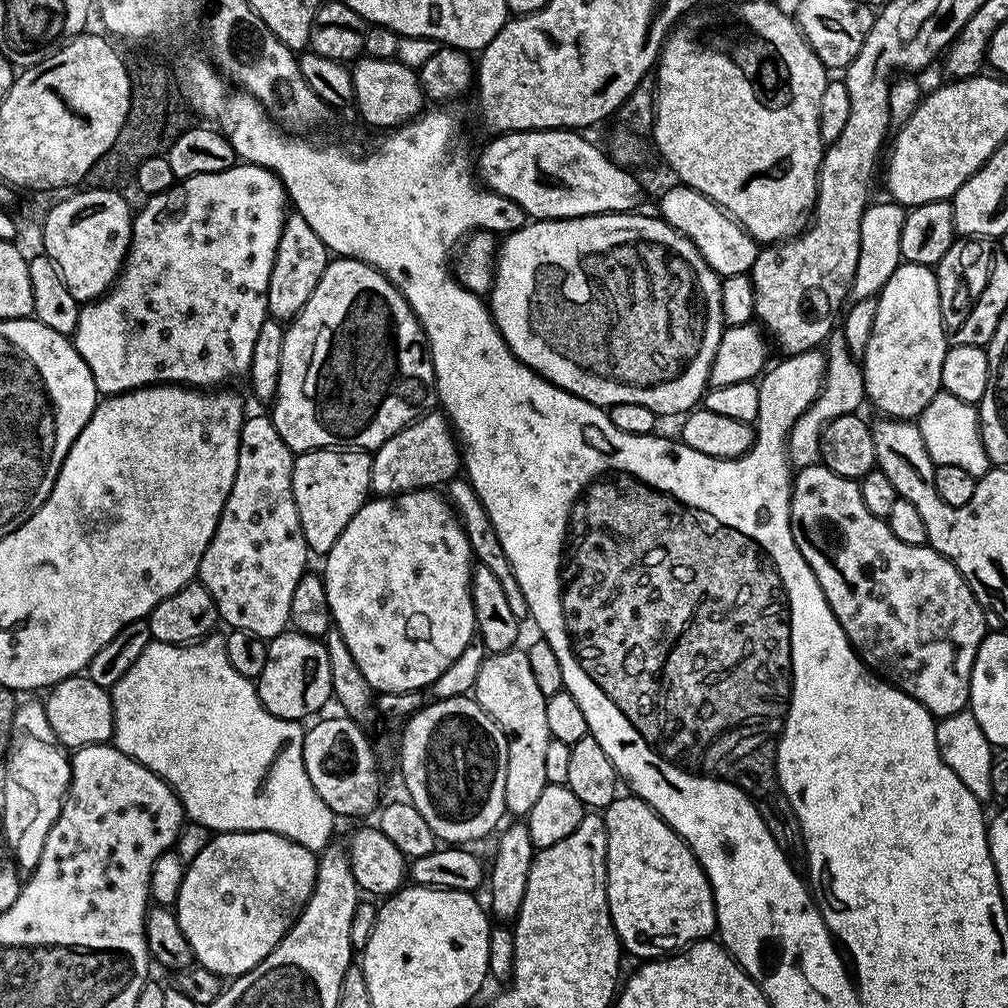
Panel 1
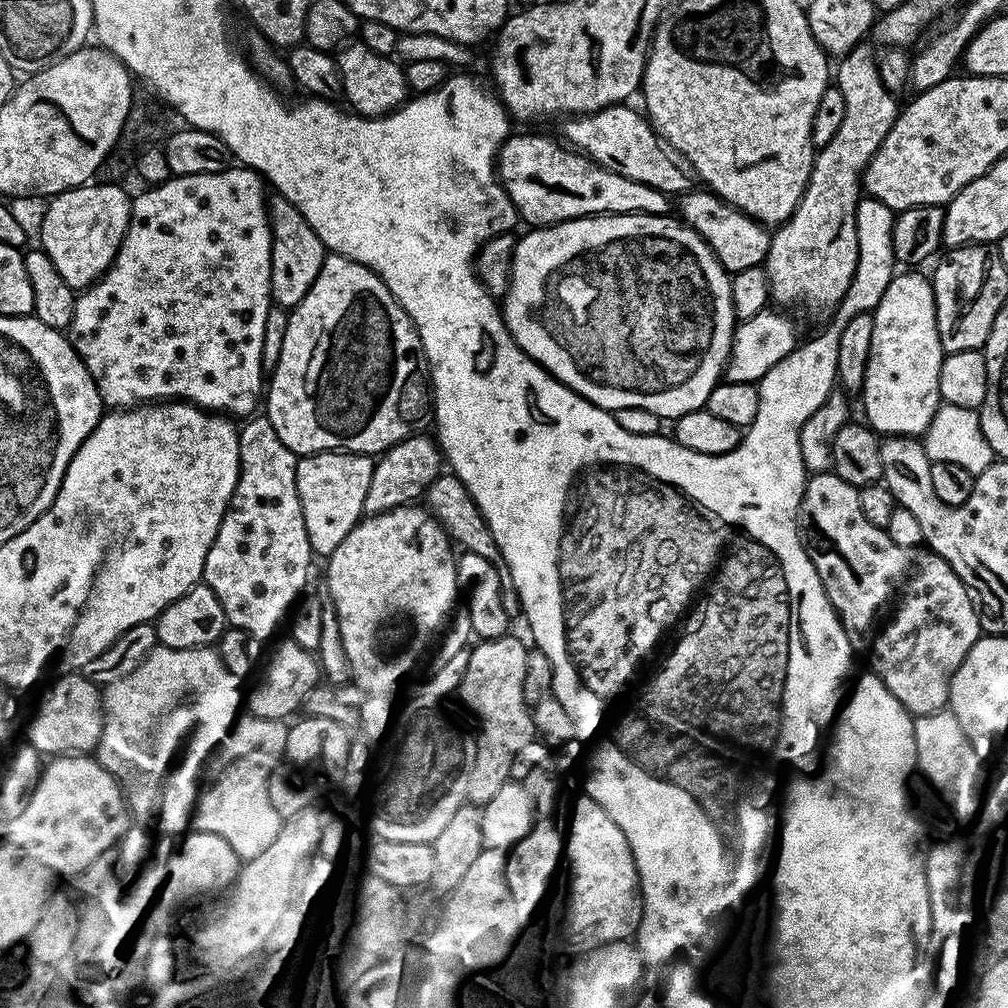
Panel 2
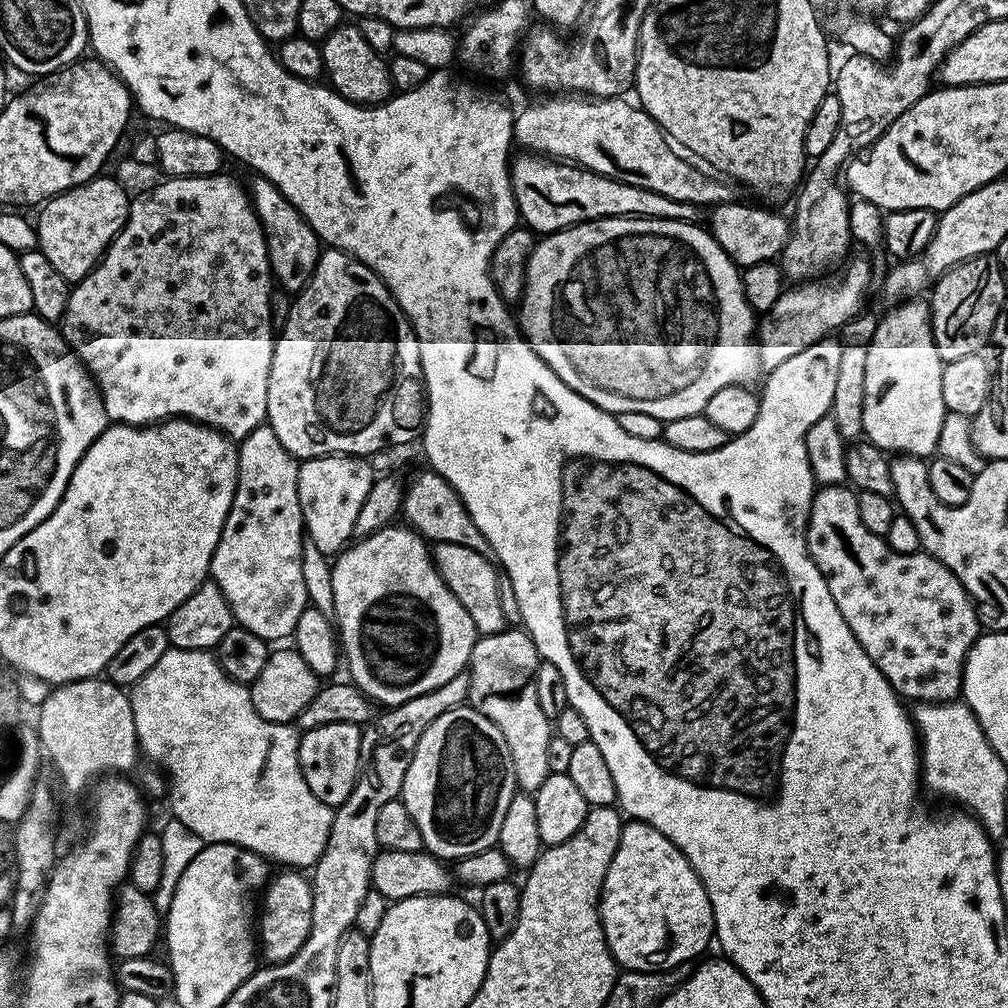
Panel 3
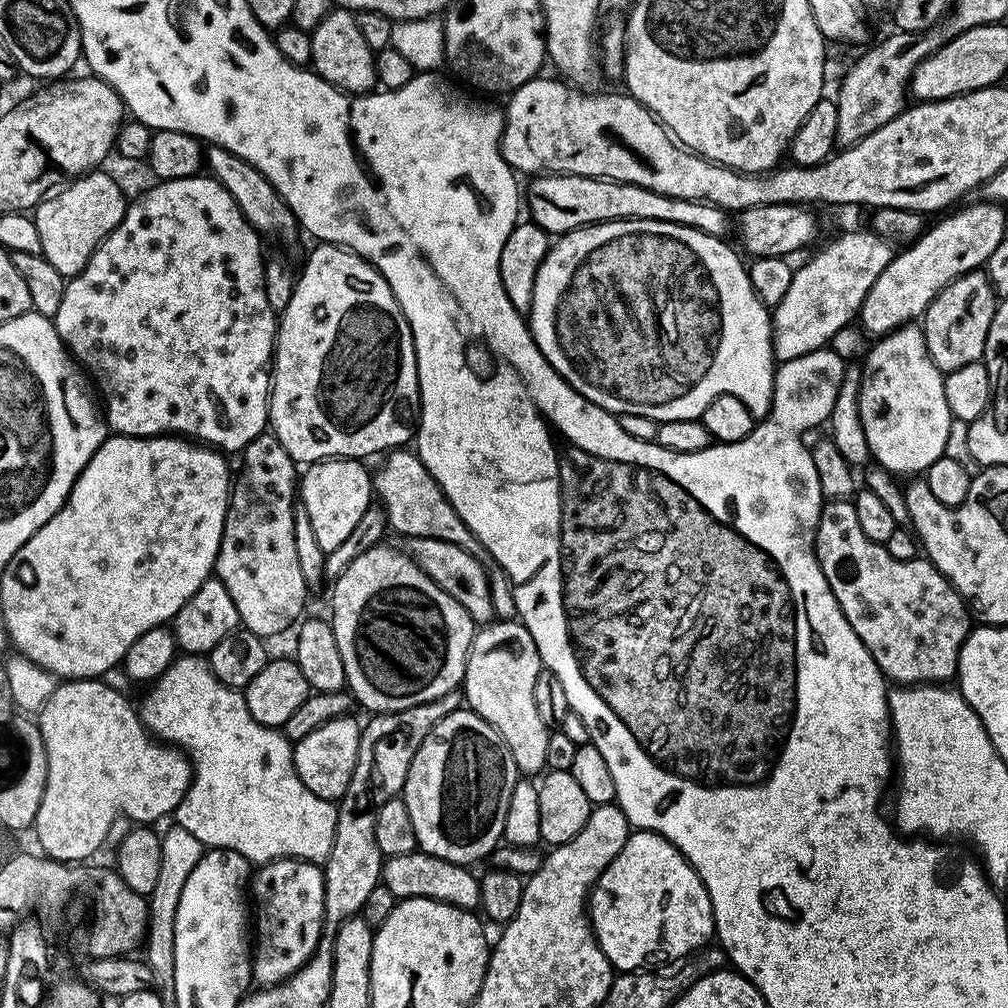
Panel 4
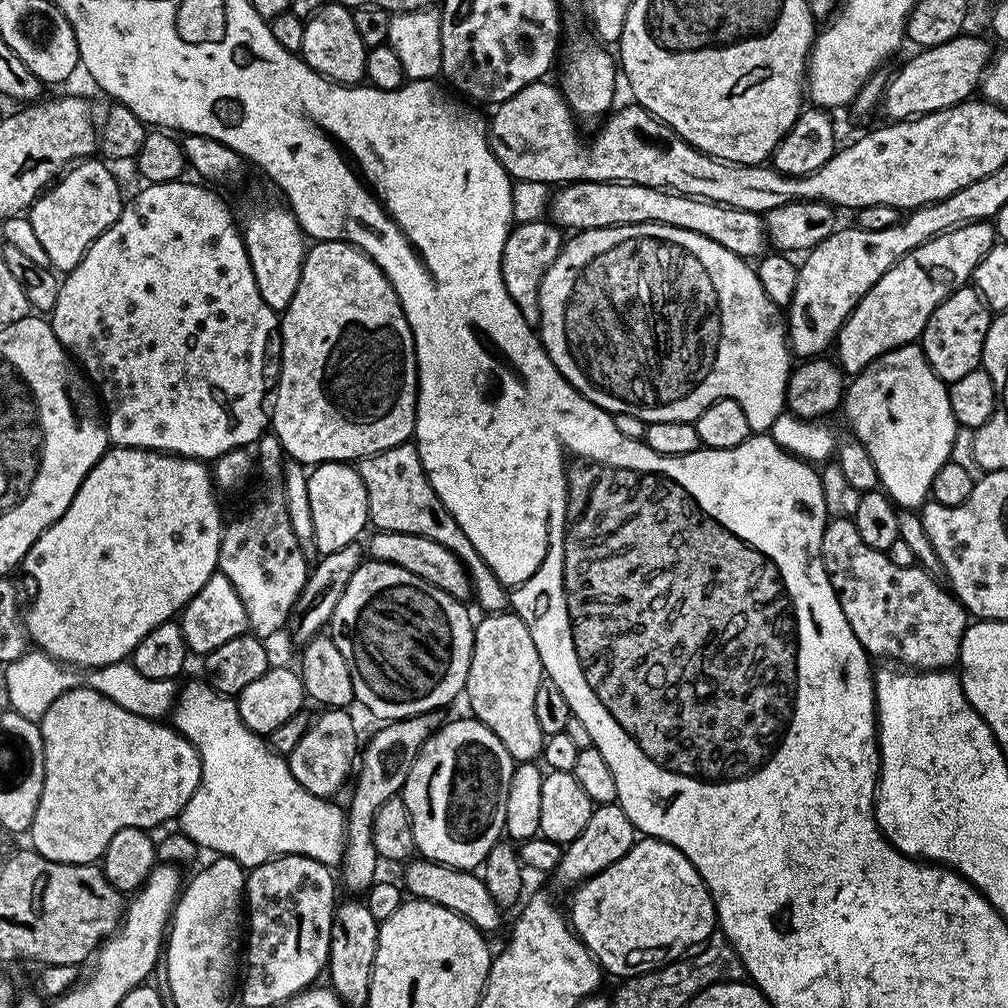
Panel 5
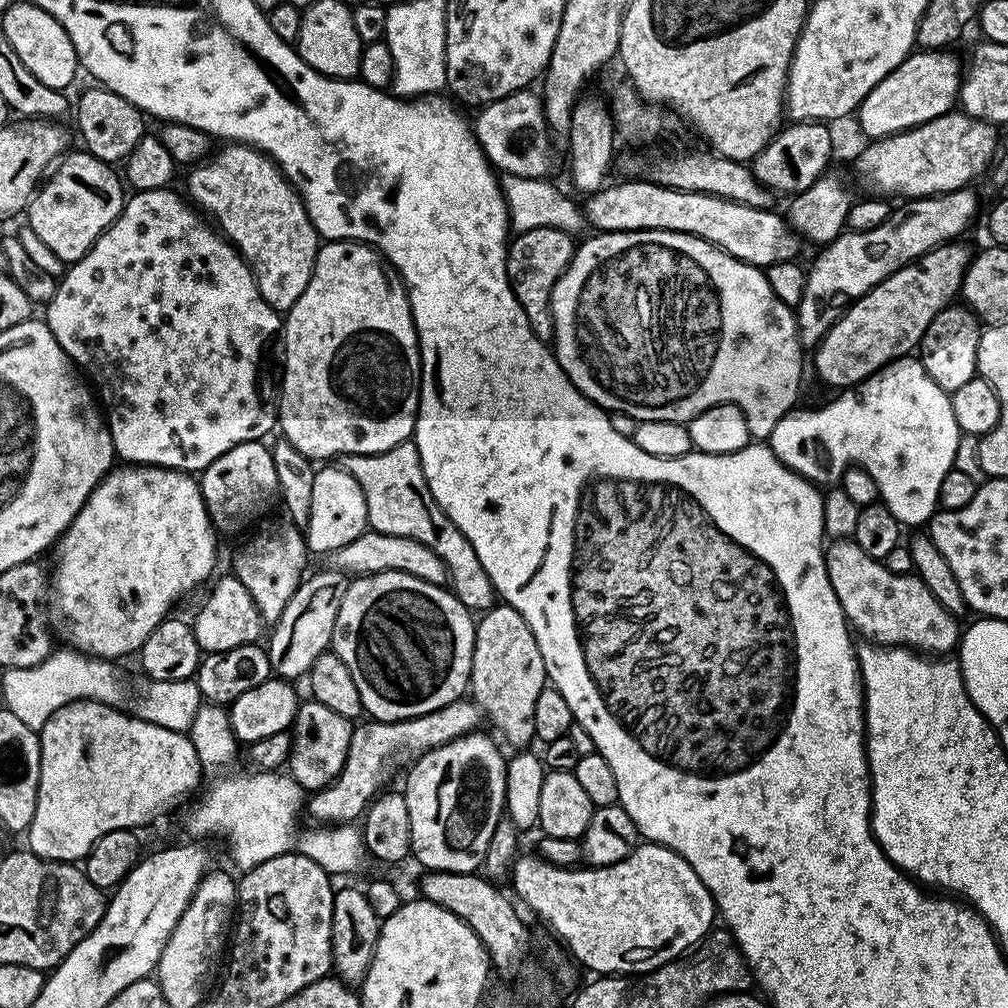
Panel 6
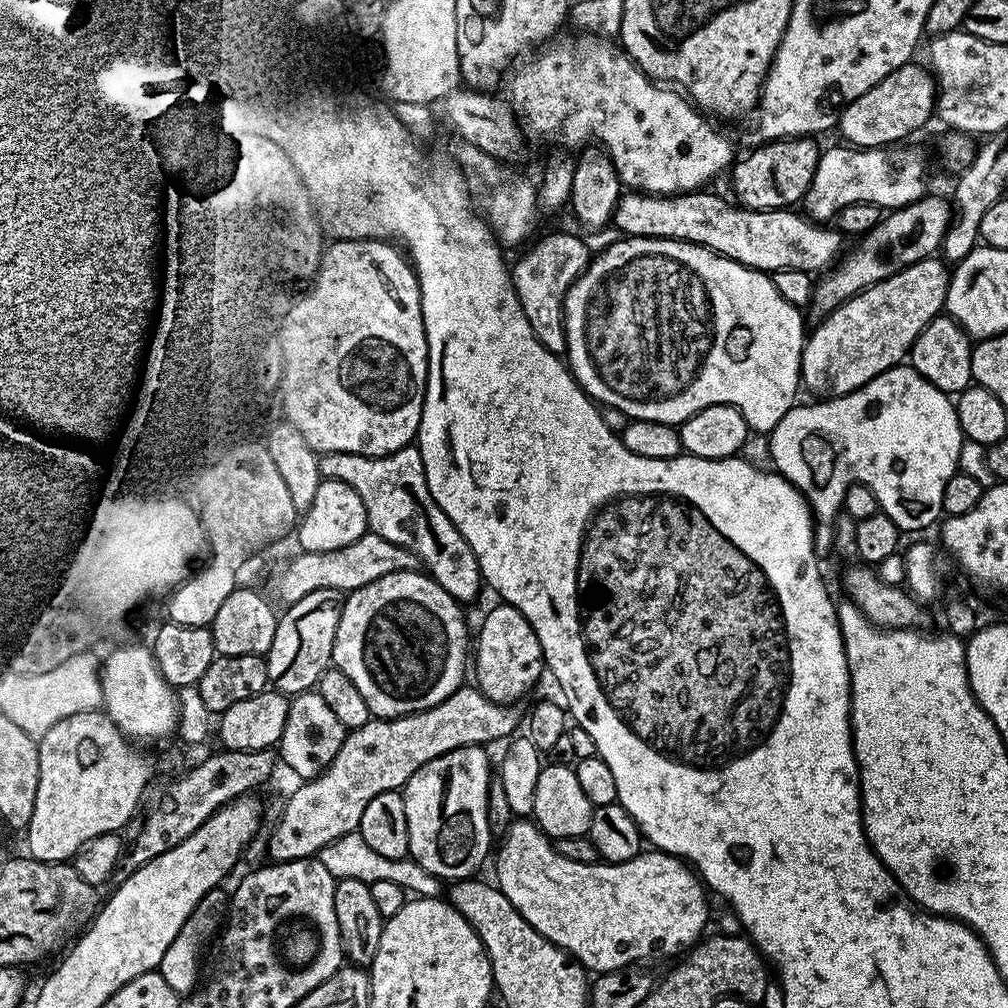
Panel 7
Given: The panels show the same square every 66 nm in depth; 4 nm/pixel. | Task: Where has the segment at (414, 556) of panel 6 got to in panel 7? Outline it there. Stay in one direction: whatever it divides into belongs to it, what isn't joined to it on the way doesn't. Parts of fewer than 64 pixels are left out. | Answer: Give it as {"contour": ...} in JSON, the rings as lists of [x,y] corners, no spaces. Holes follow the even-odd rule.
{"contour":[[[371,530],[362,538],[350,542],[350,546],[342,546],[342,550],[326,550],[325,552],[297,551],[297,556],[272,580],[271,595],[287,606],[298,602],[313,590],[333,588],[342,593],[350,593],[362,586],[370,586],[378,578],[395,572],[407,572],[413,567],[414,557],[411,552],[394,542],[386,542]]]}

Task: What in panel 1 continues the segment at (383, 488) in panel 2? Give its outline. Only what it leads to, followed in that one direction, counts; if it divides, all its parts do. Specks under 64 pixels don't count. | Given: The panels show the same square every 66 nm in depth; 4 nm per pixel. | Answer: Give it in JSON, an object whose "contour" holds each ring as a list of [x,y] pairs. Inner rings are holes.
{"contour":[[[425,411],[411,424],[398,430],[398,434],[386,438],[386,442],[371,453],[371,491],[376,496],[396,496],[400,492],[413,492],[419,488],[435,489],[457,479],[462,468],[462,449],[452,430],[451,420],[443,411],[432,411]]]}

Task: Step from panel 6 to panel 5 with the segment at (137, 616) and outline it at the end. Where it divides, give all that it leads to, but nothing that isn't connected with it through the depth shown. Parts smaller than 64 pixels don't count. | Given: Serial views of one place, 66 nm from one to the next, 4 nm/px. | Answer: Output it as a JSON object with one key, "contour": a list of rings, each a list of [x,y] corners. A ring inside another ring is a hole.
{"contour":[[[109,447],[101,460],[92,467],[90,474],[86,474],[86,478],[80,483],[67,510],[36,539],[34,546],[30,546],[30,550],[24,555],[24,584],[33,588],[32,601],[29,604],[27,601],[26,611],[23,613],[29,641],[47,656],[53,656],[61,664],[75,666],[77,669],[91,670],[119,660],[128,660],[138,642],[142,642],[142,638],[146,638],[150,630],[173,619],[218,571],[222,520],[220,524],[220,504],[216,501],[216,495],[218,492],[214,487],[212,473],[203,460],[174,456],[171,452],[152,452],[148,448]]]}

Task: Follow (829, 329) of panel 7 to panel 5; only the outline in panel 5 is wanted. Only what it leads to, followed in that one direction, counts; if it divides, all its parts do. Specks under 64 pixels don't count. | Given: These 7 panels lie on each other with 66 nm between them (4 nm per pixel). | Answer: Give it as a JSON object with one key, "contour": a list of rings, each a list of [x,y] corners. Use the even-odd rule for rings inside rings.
{"contour":[[[977,222],[966,224],[962,228],[952,228],[930,238],[930,242],[910,250],[910,254],[902,257],[893,268],[886,270],[886,274],[882,274],[882,278],[878,278],[878,282],[874,282],[874,286],[860,299],[848,321],[840,327],[840,333],[834,341],[834,353],[836,352],[837,356],[835,359],[839,367],[845,373],[855,374],[870,366],[870,362],[877,360],[882,354],[907,344],[917,343],[924,335],[924,327],[930,314],[934,314],[934,310],[947,296],[971,281],[978,262],[982,262],[984,255],[992,249],[997,240],[996,229],[991,223]]]}

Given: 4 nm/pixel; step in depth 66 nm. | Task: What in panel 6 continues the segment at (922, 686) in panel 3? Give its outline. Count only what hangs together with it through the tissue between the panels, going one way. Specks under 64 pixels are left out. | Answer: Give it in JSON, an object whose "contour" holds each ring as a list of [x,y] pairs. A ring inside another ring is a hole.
{"contour":[[[852,538],[833,539],[827,545],[824,561],[845,620],[864,635],[865,641],[885,648],[911,648],[921,654],[948,654],[959,645],[961,621],[938,602],[918,575],[894,574]]]}

